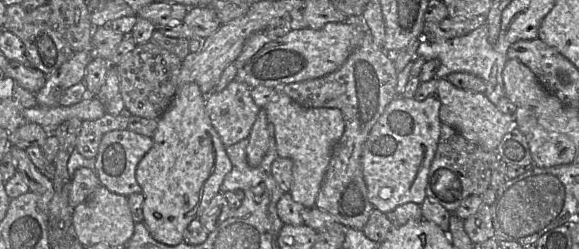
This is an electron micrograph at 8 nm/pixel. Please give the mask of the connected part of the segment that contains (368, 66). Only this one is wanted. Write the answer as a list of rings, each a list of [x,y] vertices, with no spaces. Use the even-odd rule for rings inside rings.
[[[365,25],[361,43],[339,69],[320,78],[289,83],[278,89],[305,108],[337,108],[343,114],[344,132],[333,148],[314,207],[329,213],[347,228],[362,230],[374,209],[367,198],[361,157],[372,127],[397,96],[397,73],[394,62],[374,43]]]

